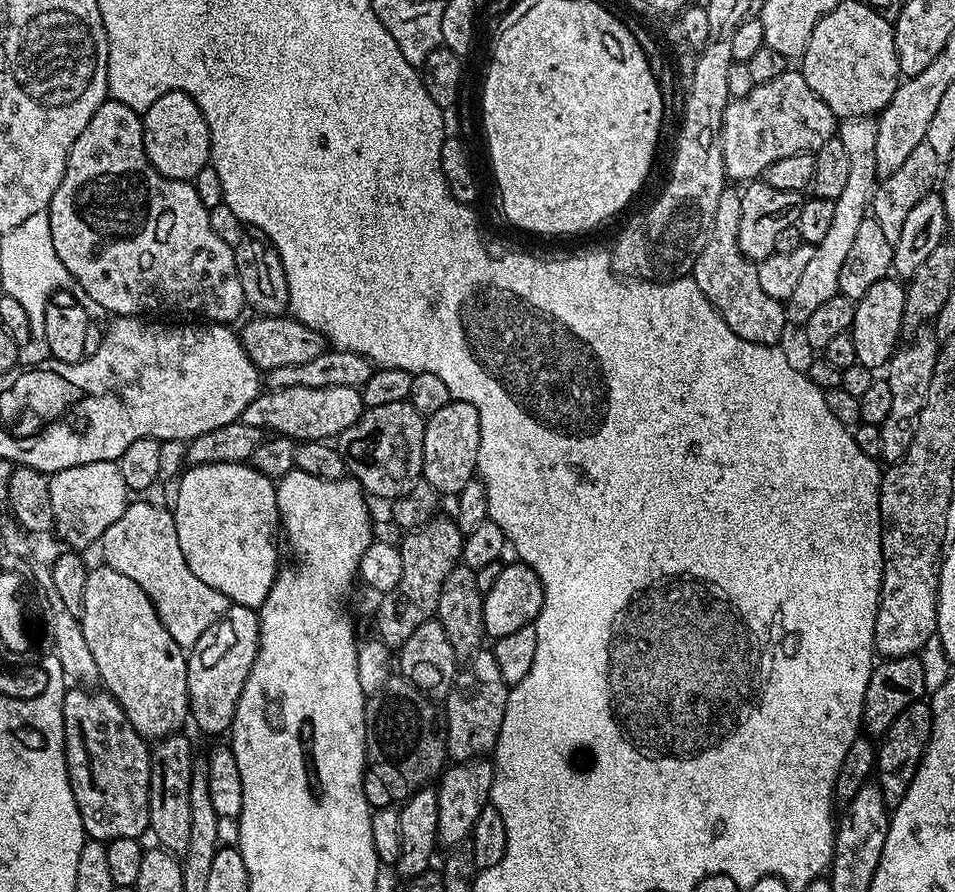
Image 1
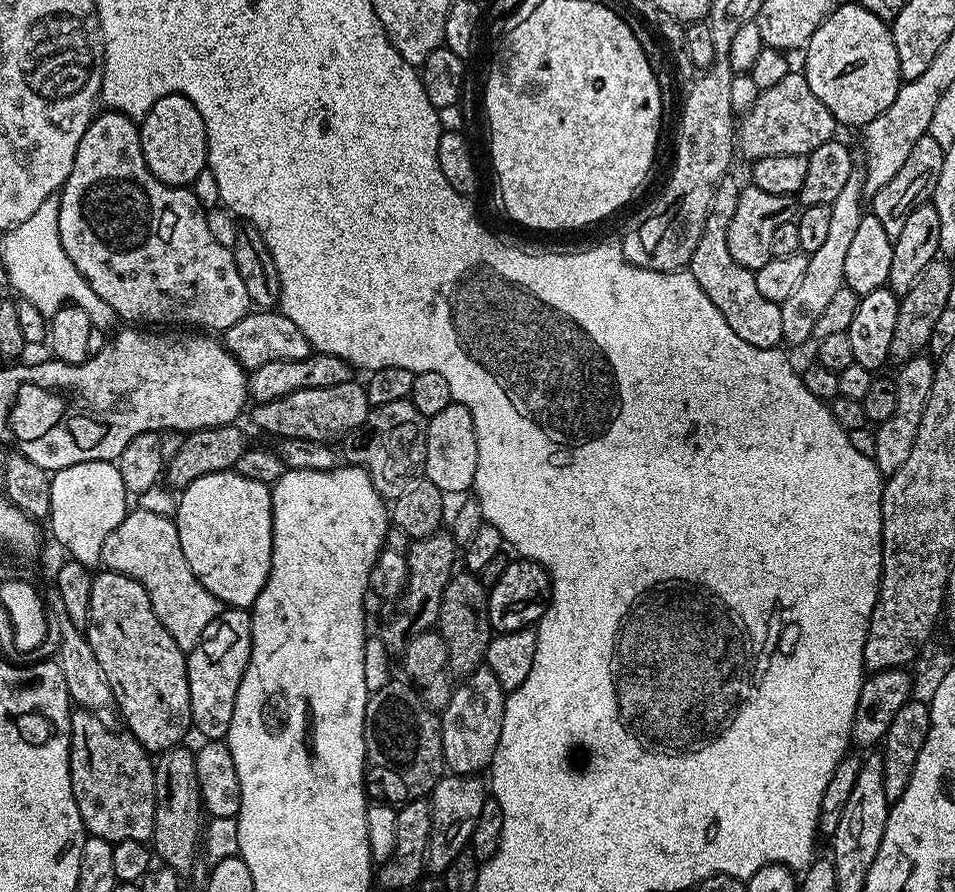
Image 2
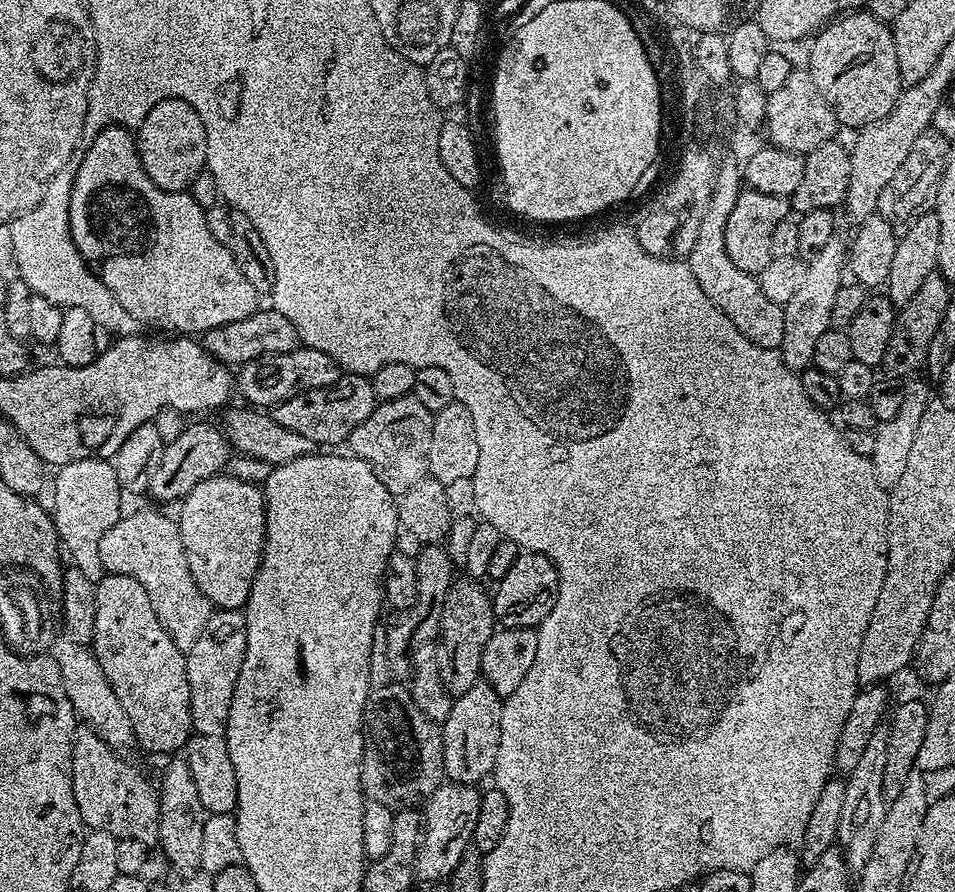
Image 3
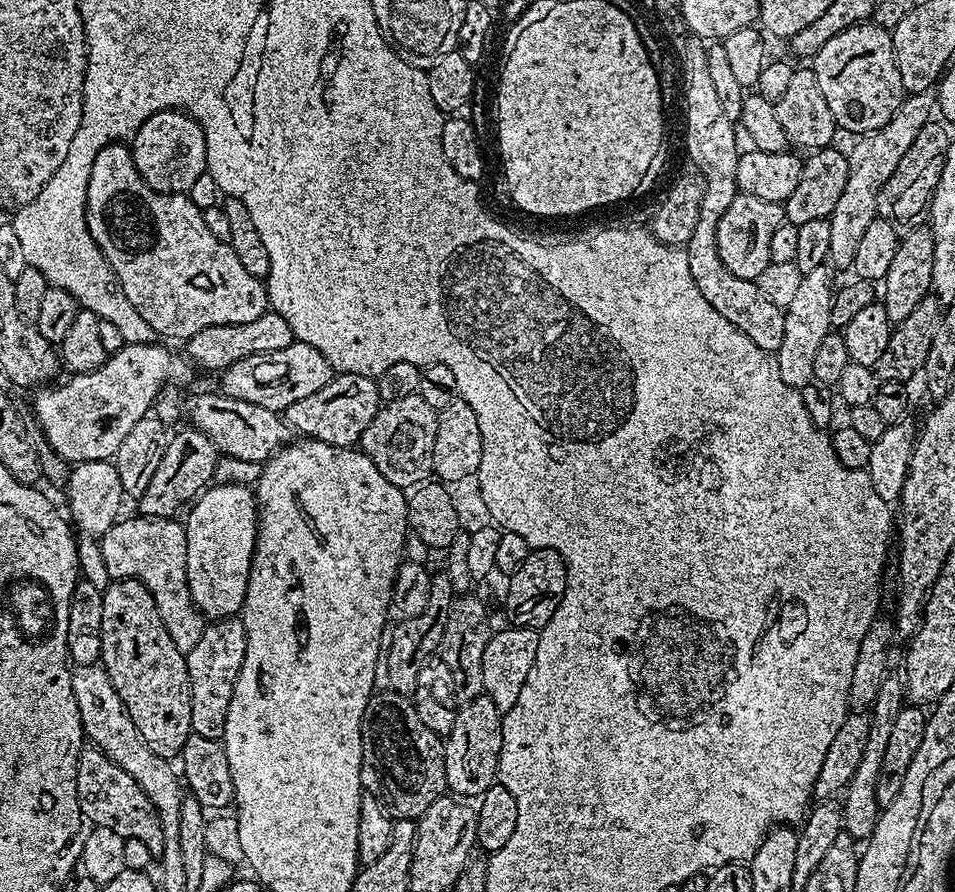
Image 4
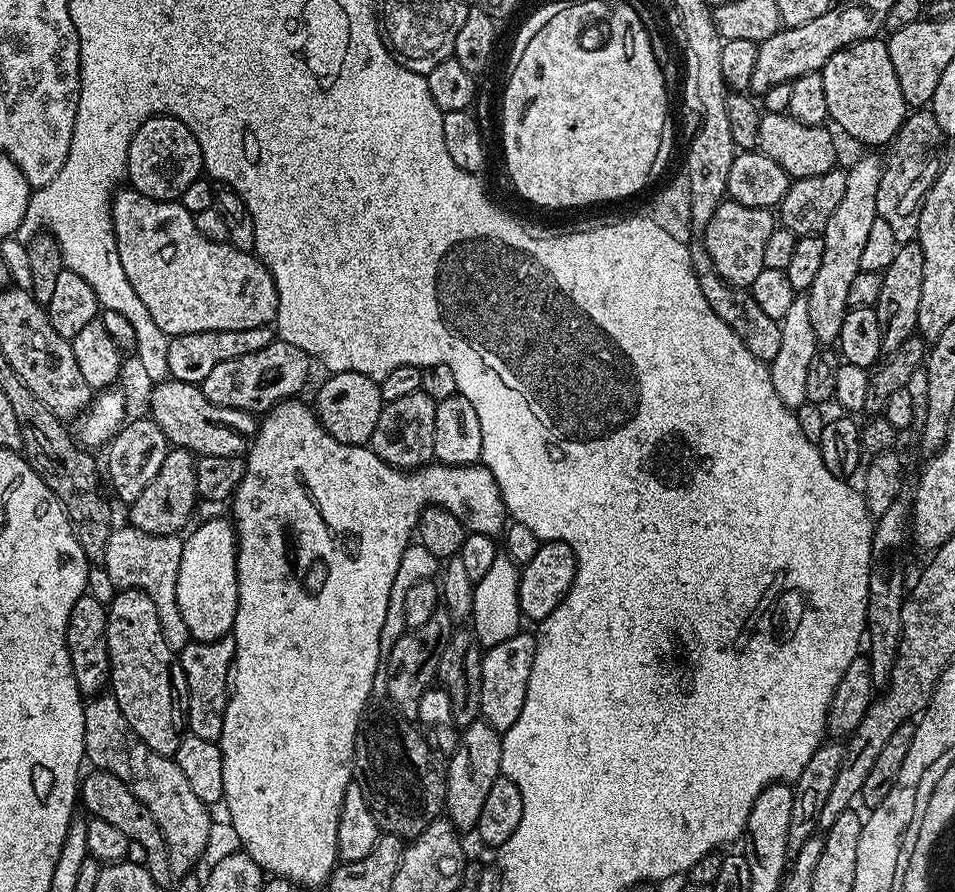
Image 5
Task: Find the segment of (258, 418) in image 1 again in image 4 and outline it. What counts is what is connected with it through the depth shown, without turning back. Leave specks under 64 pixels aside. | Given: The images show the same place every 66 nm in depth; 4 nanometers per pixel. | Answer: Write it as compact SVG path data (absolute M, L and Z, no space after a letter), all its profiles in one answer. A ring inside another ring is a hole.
M341 372L333 375L332 381L322 386L322 390L310 394L310 398L293 402L286 409L286 420L303 437L321 440L330 446L350 448L359 445L366 426L374 422L381 403L379 386L373 377Z

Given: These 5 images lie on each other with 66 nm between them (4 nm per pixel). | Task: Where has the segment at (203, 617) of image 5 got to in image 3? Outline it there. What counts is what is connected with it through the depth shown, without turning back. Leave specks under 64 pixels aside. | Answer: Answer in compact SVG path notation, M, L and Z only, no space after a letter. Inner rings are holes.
M217 474L198 482L179 505L180 537L186 550L190 574L217 609L243 609L260 570L266 539L264 494L259 487Z

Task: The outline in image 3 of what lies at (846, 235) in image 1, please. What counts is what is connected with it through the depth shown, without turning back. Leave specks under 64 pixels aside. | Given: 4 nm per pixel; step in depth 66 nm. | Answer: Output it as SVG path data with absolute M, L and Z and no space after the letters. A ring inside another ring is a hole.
M840 234L833 235L823 247L818 258L807 261L806 278L802 278L802 286L794 293L794 298L786 302L784 325L782 326L782 342L778 349L784 365L793 370L803 370L812 363L814 345L818 337L829 328L831 323L830 306L834 306L834 294L838 294L842 277L846 272L846 240Z

